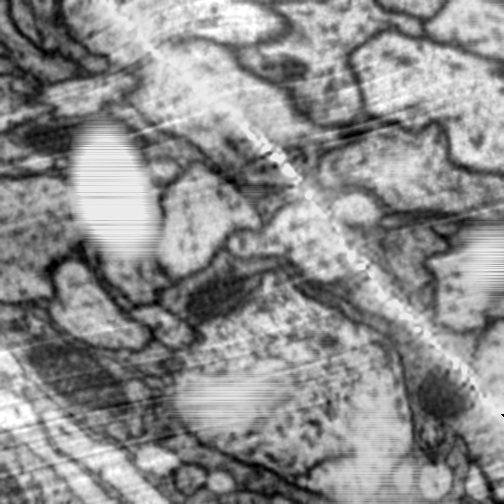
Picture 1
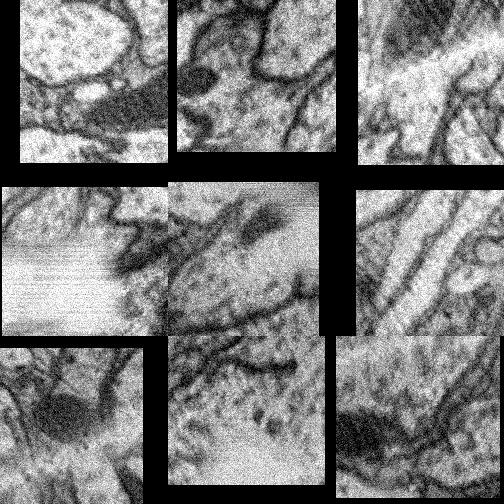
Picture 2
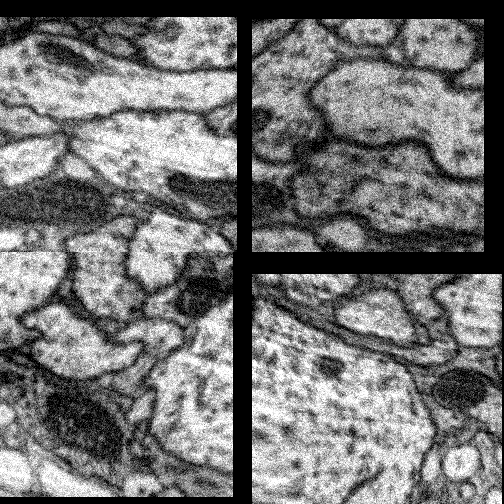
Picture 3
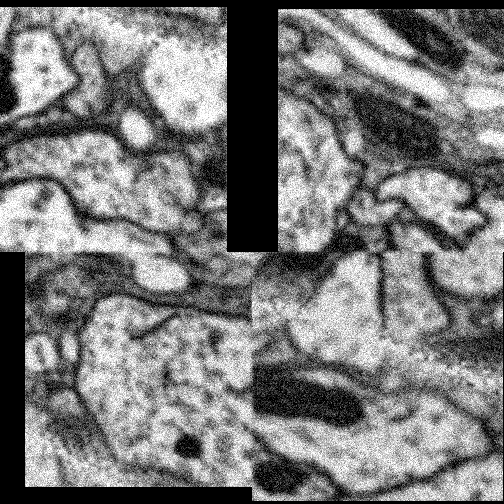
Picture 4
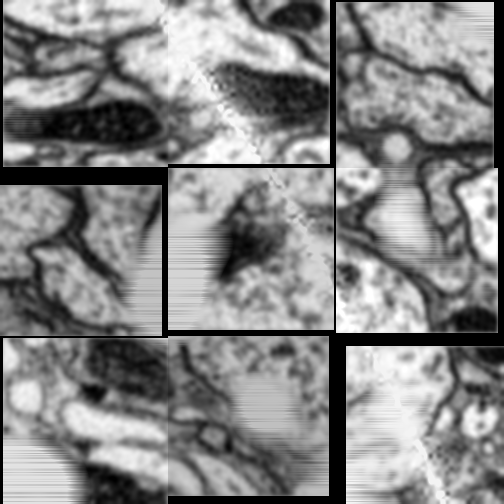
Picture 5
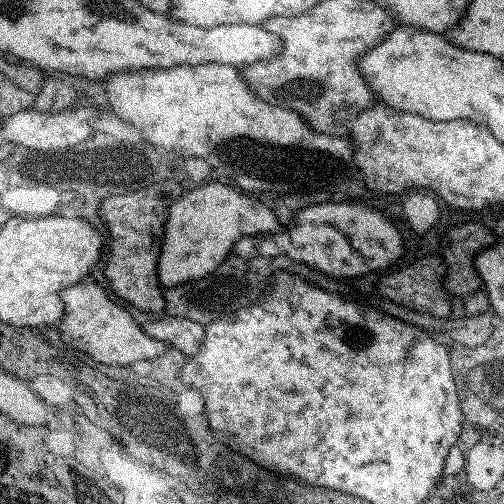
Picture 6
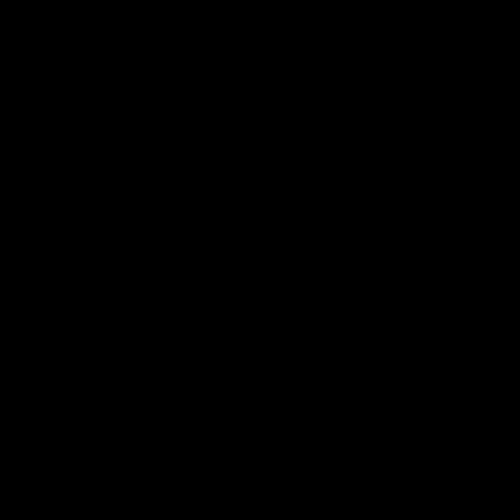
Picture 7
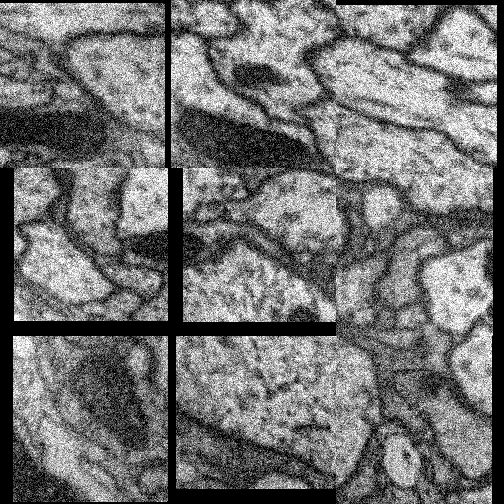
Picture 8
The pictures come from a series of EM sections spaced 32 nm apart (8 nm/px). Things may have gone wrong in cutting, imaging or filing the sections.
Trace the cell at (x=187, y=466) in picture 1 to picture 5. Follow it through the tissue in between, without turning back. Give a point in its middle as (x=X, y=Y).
(x=215, y=437)

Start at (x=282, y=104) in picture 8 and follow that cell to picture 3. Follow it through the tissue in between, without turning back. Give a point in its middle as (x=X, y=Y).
(x=270, y=105)

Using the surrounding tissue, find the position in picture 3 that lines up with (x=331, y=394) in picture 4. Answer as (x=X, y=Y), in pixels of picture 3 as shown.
(x=186, y=197)

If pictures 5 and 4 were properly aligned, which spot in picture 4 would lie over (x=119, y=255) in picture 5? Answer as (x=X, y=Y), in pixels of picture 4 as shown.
(x=419, y=245)

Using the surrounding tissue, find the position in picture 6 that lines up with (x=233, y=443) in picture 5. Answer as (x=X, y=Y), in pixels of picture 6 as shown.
(x=252, y=503)

